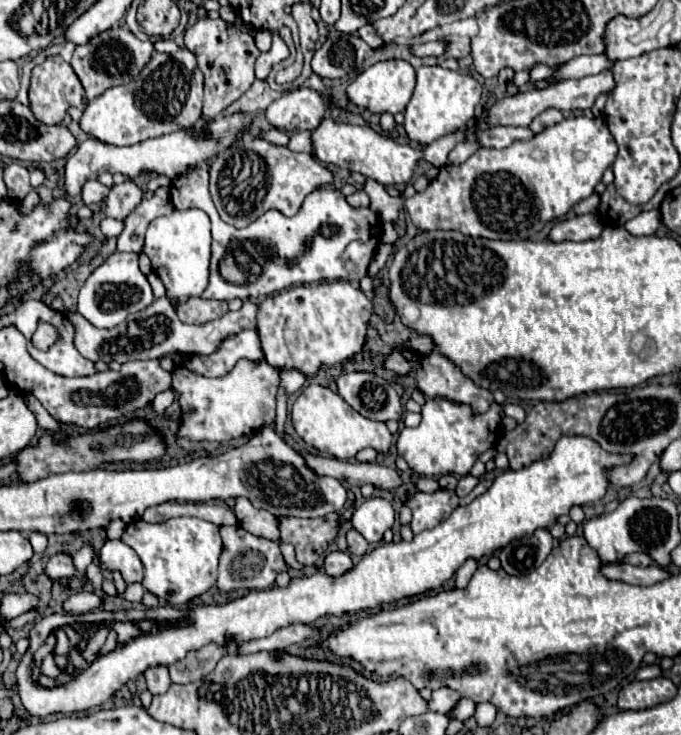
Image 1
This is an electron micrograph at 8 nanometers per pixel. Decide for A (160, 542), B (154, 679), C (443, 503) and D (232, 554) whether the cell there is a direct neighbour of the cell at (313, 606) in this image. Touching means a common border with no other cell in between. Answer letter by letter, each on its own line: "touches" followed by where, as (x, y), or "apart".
A: touches (169, 604)
B: touches (156, 667)
C: touches (455, 508)
D: touches (259, 589)

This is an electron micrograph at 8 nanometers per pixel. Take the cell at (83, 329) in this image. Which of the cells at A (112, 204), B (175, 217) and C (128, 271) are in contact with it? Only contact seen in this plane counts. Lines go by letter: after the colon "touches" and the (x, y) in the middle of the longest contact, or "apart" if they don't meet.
A: apart
B: touches (169, 301)
C: touches (114, 326)

